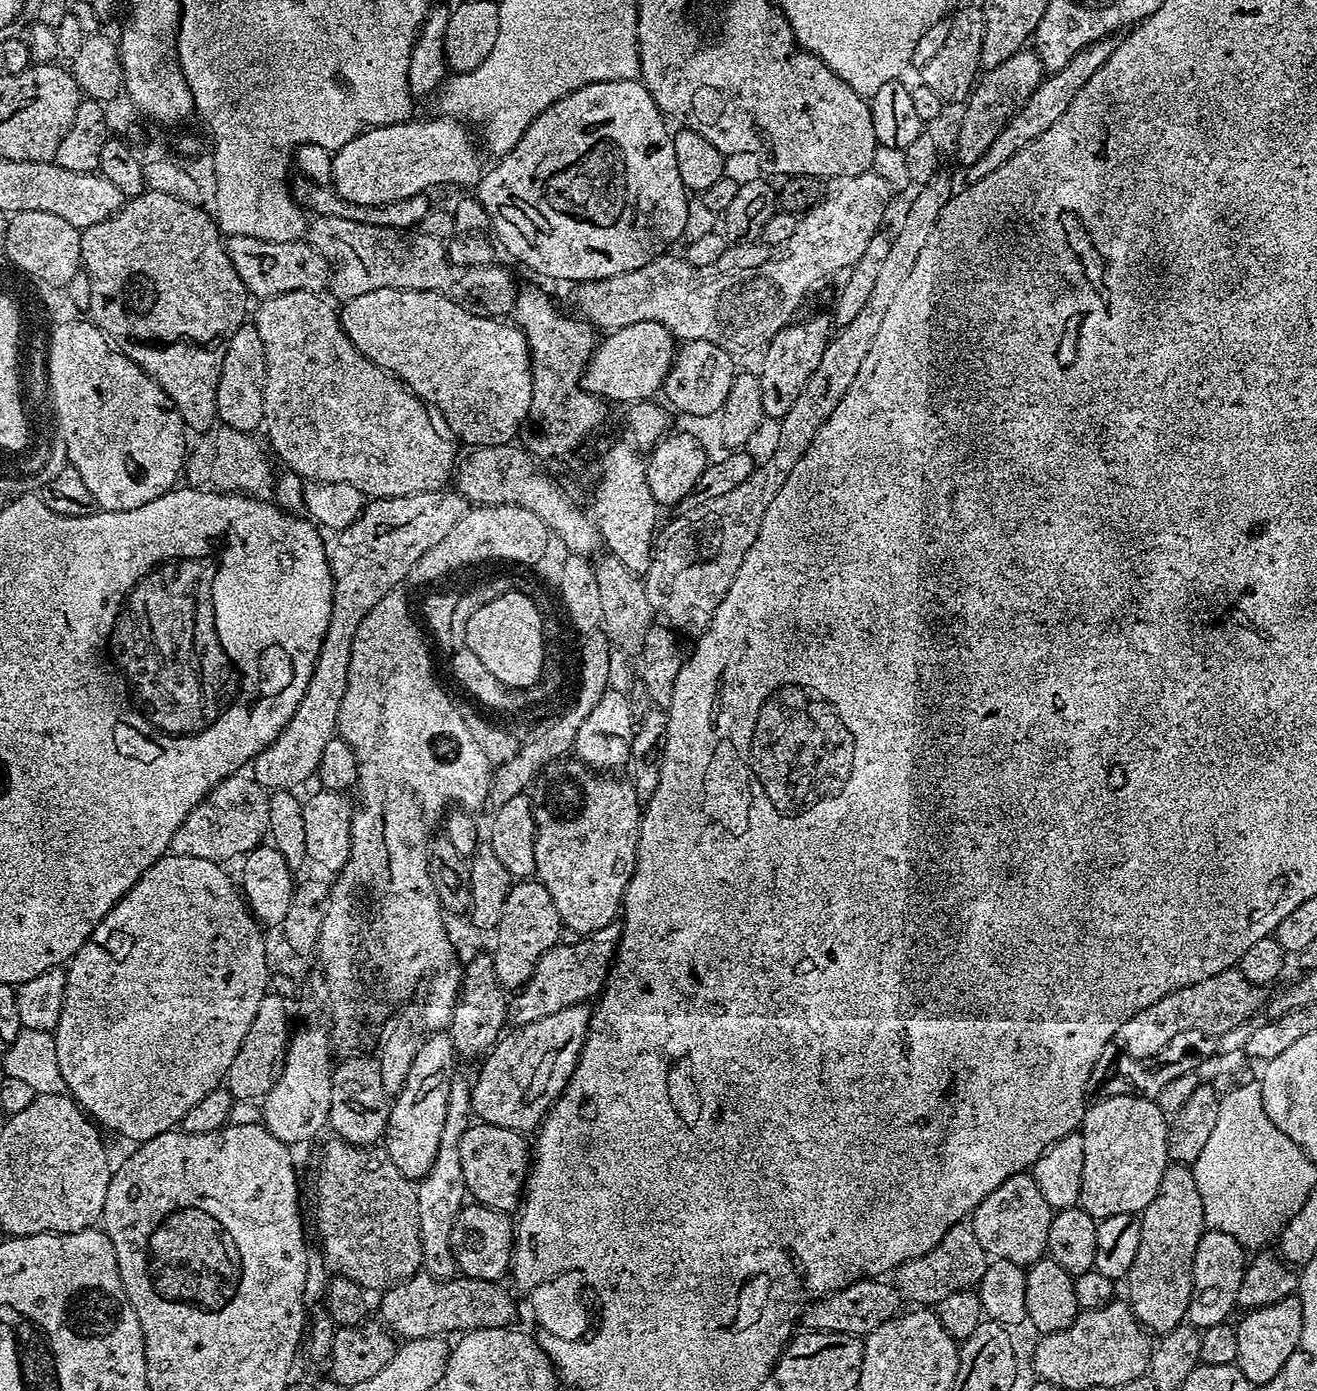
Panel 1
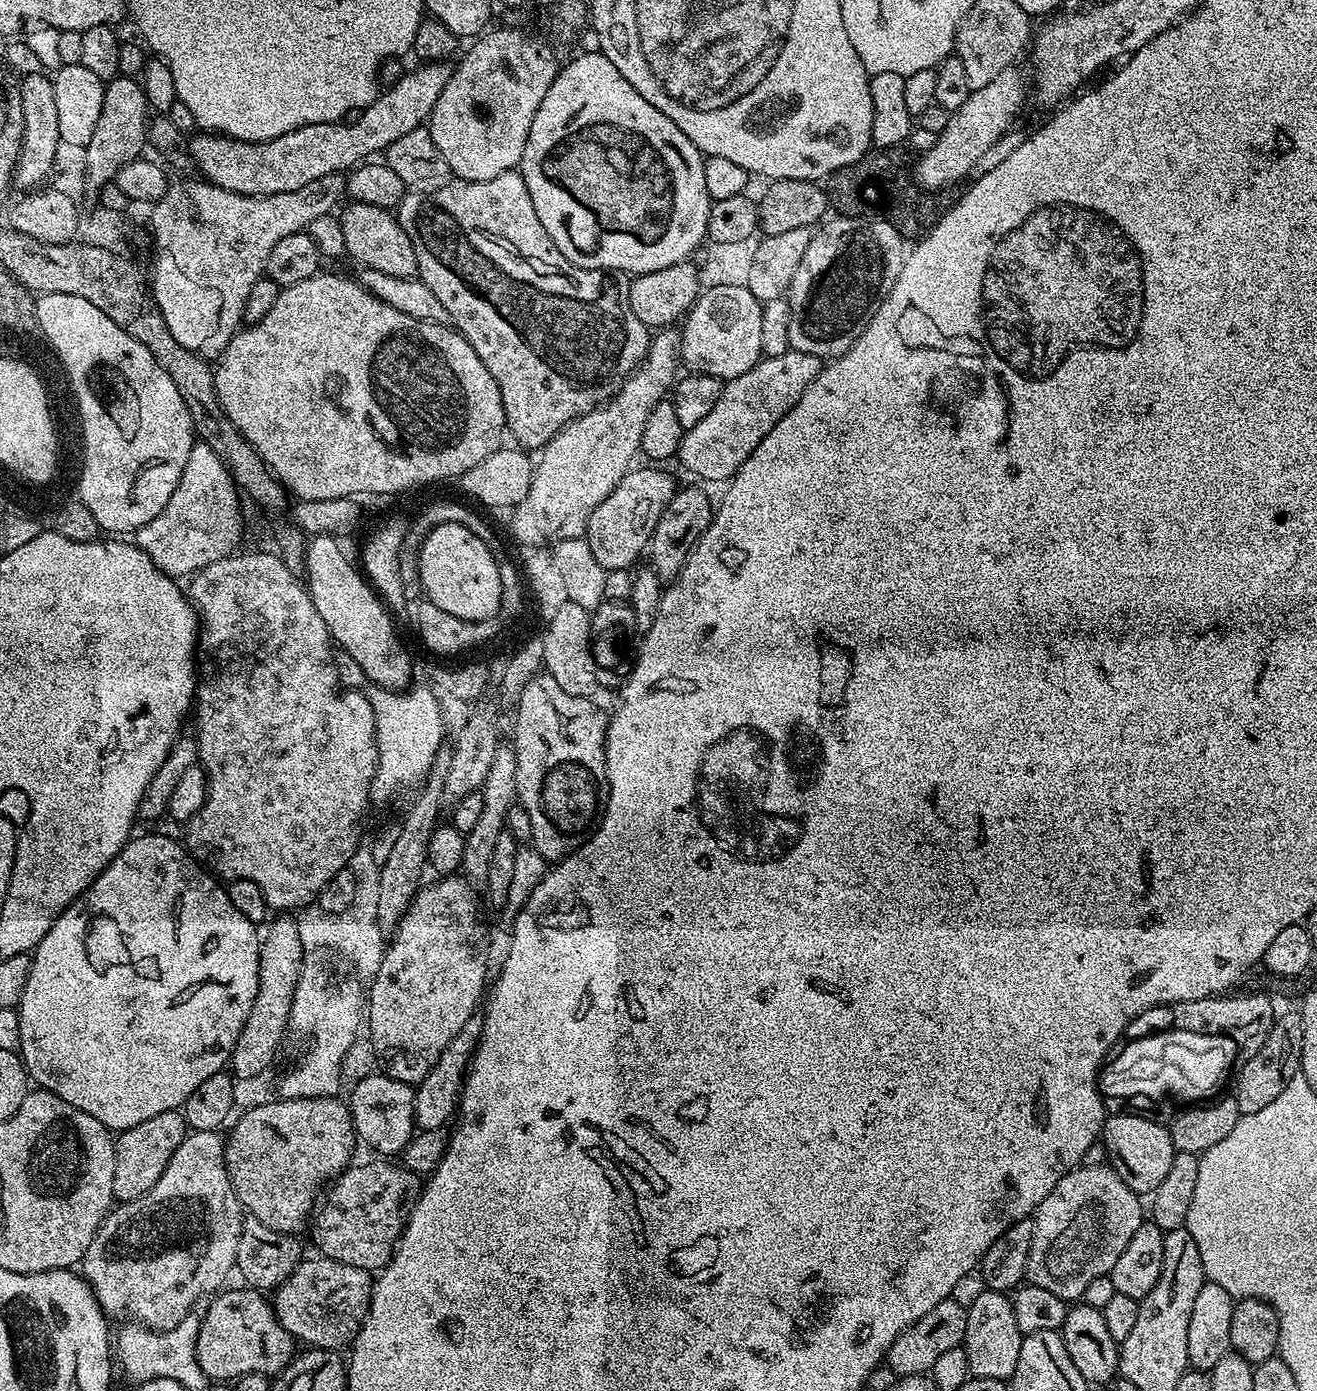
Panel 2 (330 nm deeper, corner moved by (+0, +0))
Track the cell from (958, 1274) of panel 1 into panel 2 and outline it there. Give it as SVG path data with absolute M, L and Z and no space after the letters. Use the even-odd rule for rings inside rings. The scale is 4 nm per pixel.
M1077 1166L1057 1182L1054 1190L1046 1194L1046 1198L1034 1213L1036 1225L1034 1238L1030 1246L1027 1275L1034 1286L1042 1286L1042 1290L1050 1290L1050 1294L1058 1294L1065 1302L1076 1302L1083 1297L1086 1286L1094 1282L1094 1278L1109 1275L1130 1242L1134 1230L1145 1223L1146 1208L1140 1205L1141 1197L1126 1186L1124 1179L1111 1166L1102 1168L1085 1168Z

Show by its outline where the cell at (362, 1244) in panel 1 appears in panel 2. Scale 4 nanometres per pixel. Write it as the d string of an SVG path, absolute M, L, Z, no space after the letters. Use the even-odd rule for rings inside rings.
M319 1096L297 1100L274 1098L268 1104L243 1109L239 1115L235 1117L236 1125L235 1120L231 1125L232 1133L227 1133L226 1136L224 1161L241 1209L247 1215L258 1218L258 1222L266 1222L270 1230L299 1233L298 1230L307 1222L308 1215L309 1220L313 1215L317 1207L316 1199L319 1196L321 1199L329 1181L353 1163L352 1147L358 1144L358 1137L352 1124L352 1111L343 1099L340 1101L336 1096Z

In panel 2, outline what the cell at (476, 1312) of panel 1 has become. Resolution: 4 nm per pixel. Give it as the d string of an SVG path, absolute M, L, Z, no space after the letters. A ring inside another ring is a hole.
M315 1258L316 1260L301 1259L294 1274L286 1278L282 1287L274 1293L274 1307L278 1322L297 1341L305 1340L305 1345L314 1348L326 1348L329 1350L340 1350L351 1345L354 1333L357 1331L358 1322L363 1321L368 1303L372 1301L373 1277L365 1268L340 1264L336 1260L327 1258Z

